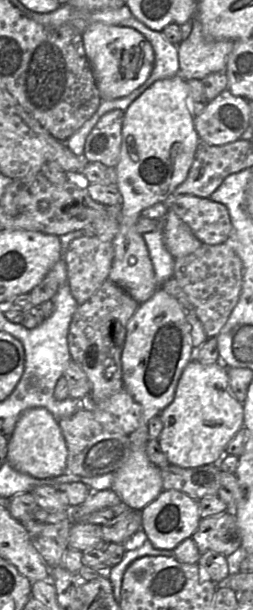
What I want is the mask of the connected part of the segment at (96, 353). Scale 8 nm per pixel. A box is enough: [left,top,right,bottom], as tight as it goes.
[67,279,140,403]

